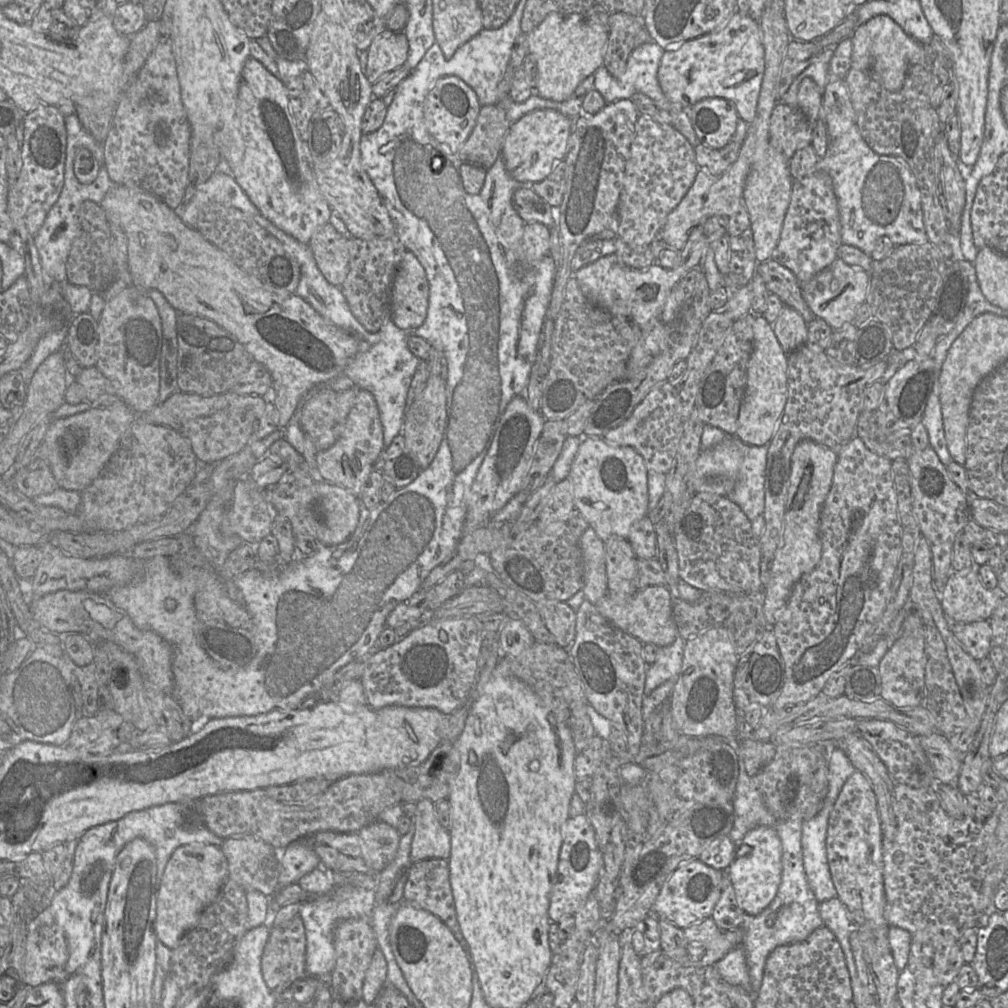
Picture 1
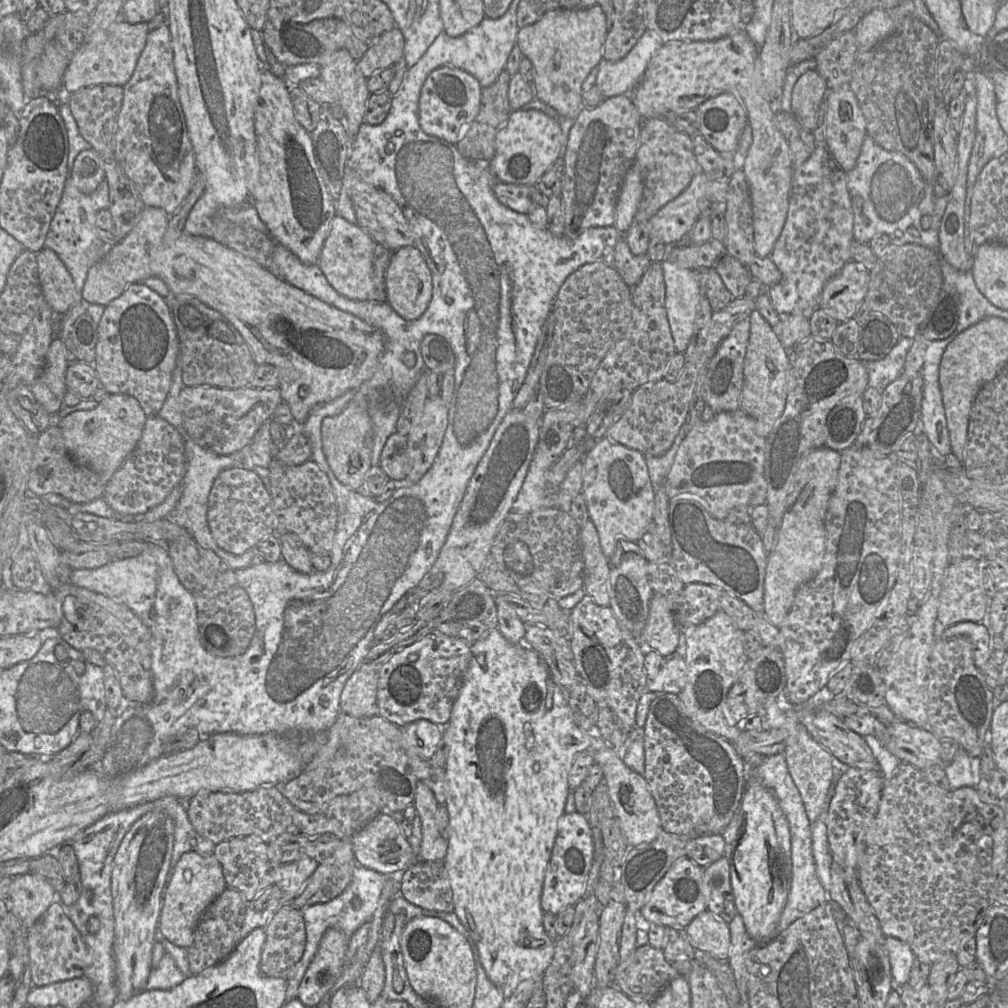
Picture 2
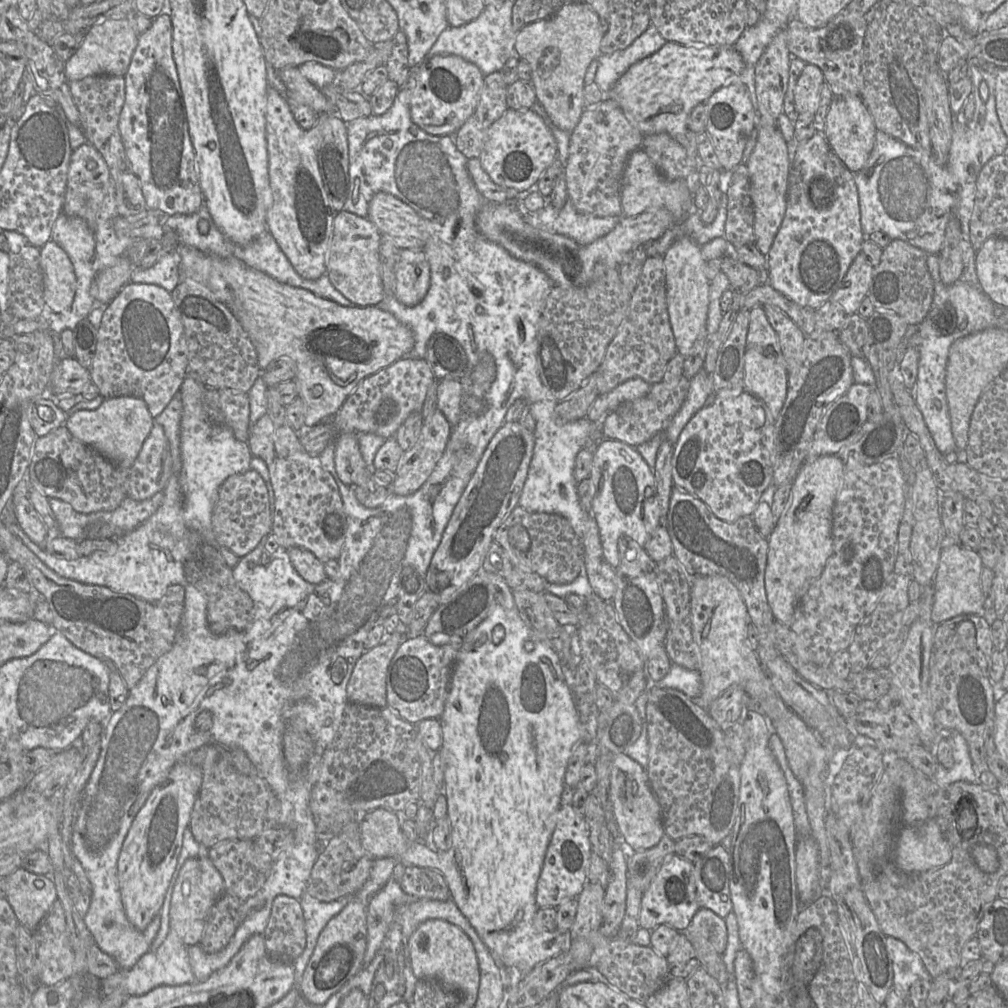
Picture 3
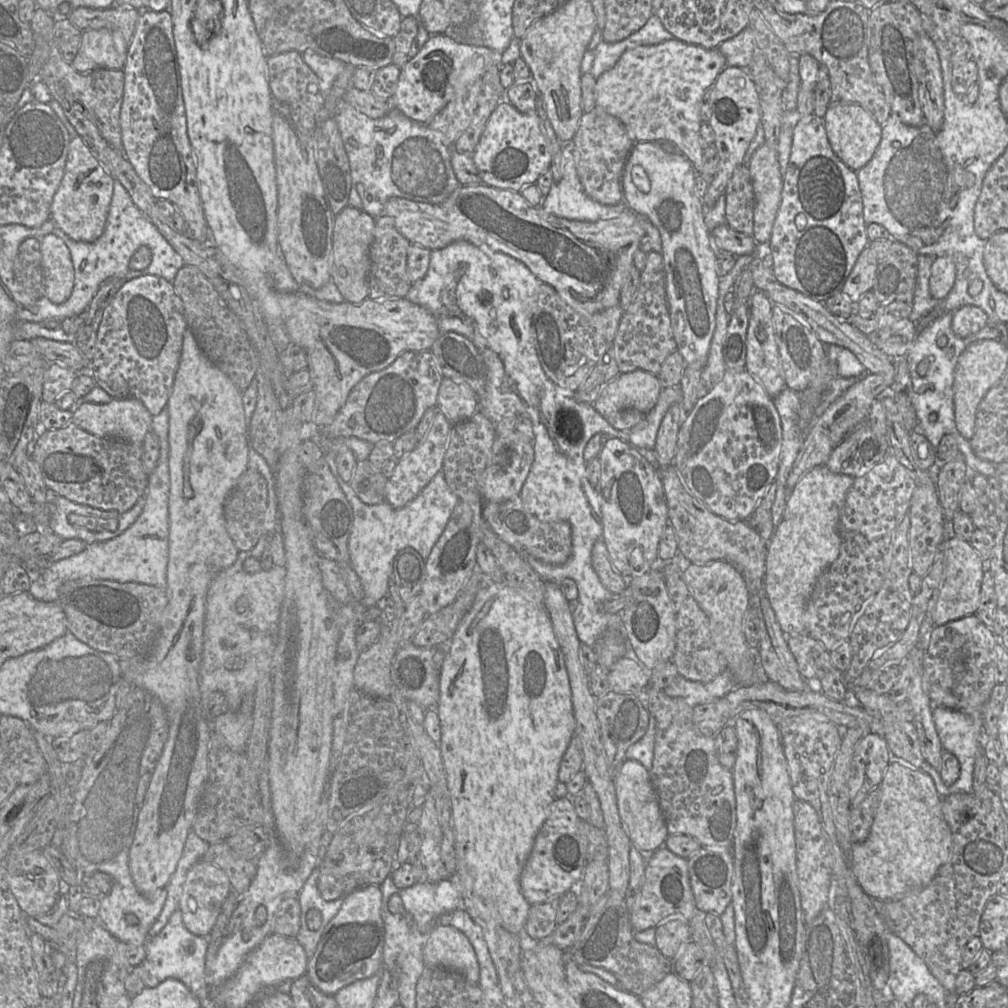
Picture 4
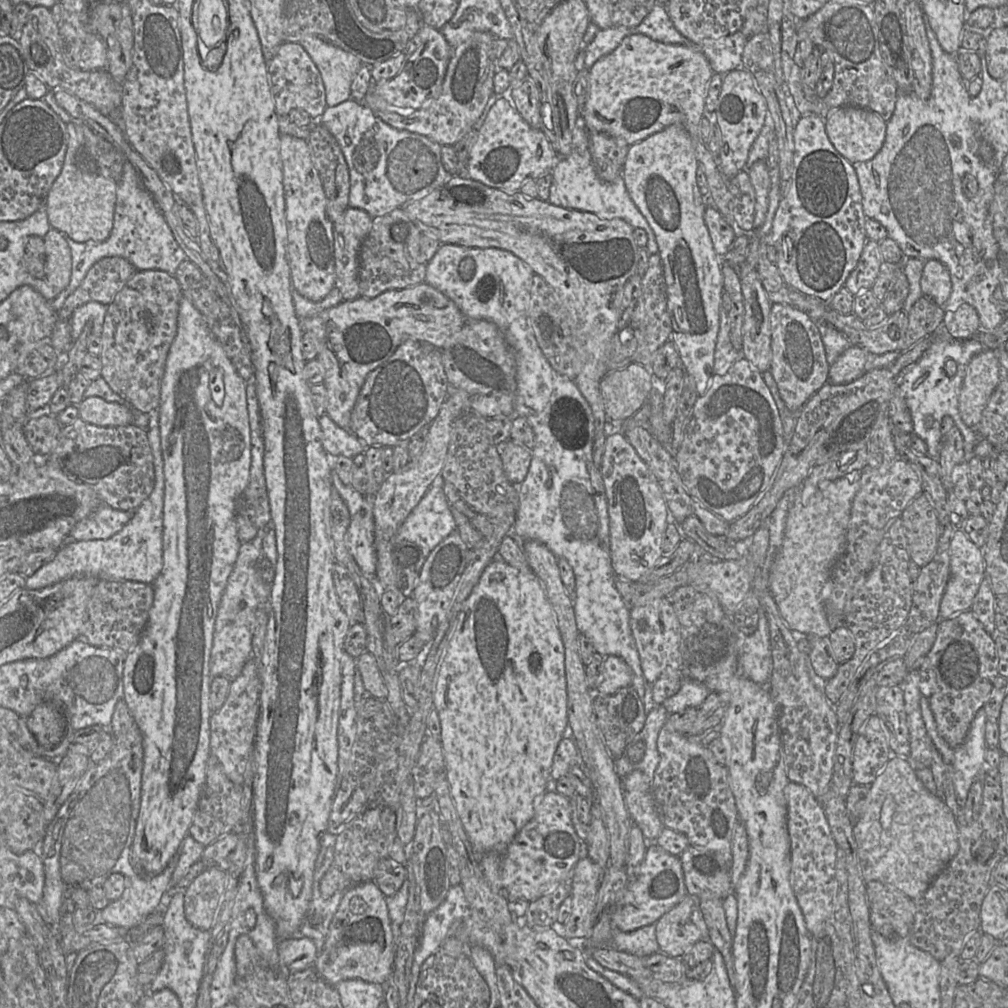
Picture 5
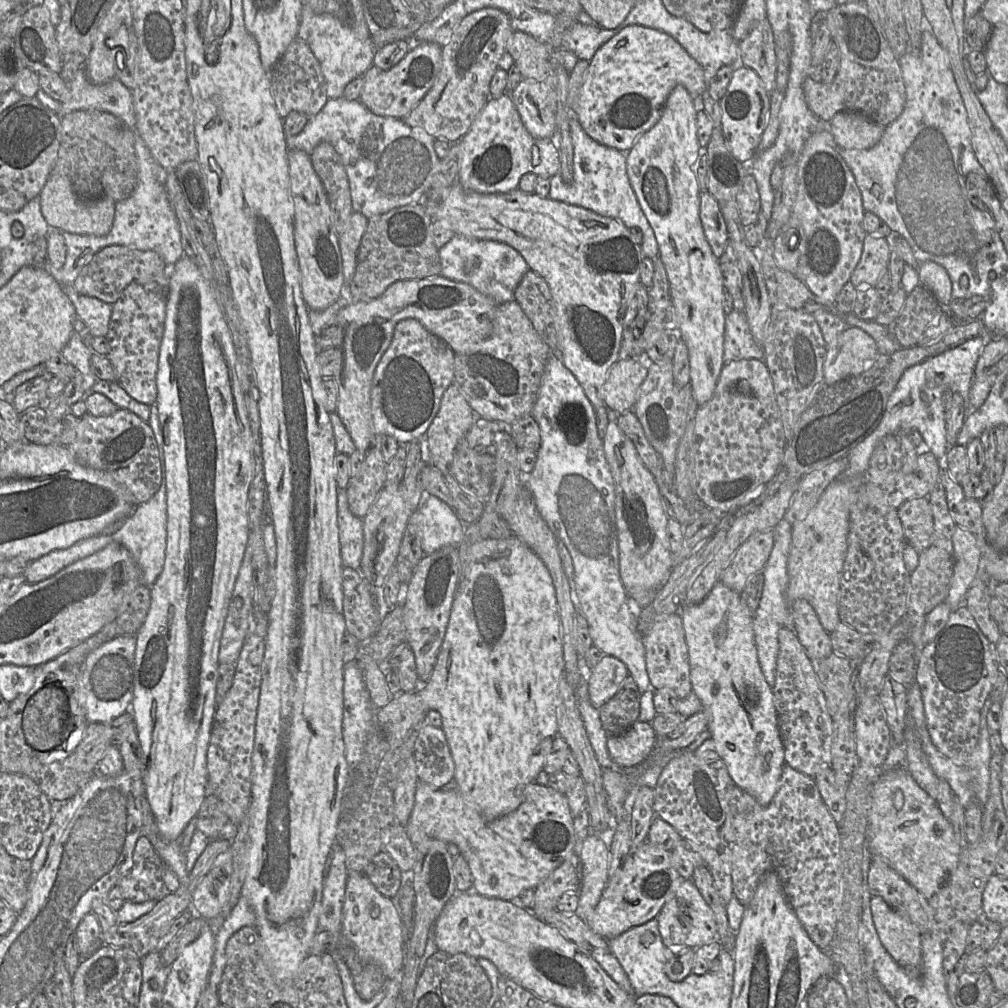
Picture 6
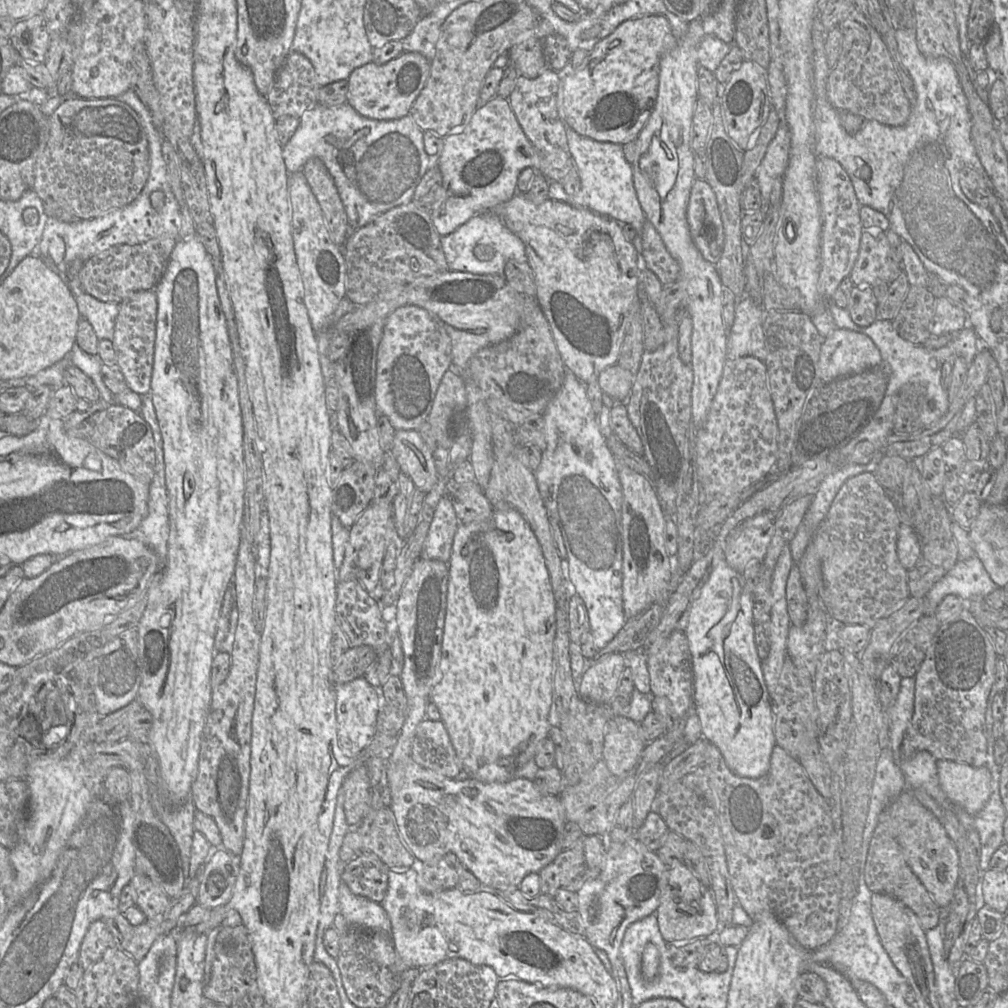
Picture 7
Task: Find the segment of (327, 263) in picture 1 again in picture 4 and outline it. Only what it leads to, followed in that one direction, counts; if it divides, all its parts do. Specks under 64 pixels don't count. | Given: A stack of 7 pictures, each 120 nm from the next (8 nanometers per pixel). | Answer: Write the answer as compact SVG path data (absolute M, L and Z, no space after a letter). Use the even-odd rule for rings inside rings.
M346 206L335 216L332 235L331 280L345 301L358 304L369 298L369 250L373 240L375 221L367 213Z

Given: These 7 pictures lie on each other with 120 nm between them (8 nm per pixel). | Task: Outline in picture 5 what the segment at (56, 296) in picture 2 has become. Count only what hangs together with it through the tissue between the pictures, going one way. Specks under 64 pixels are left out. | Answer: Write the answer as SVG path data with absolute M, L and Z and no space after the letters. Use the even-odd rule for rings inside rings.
M54 228L43 237L45 246L45 279L56 293L63 291L69 284L72 256L64 236Z

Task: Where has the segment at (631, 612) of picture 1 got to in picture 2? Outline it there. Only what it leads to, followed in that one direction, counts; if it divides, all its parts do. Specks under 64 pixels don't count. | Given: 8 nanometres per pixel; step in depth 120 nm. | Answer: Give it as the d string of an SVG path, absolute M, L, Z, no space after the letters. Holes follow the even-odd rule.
M654 593L646 625L639 636L641 644L647 644L661 656L669 657L677 650L683 637L674 620L672 603Z

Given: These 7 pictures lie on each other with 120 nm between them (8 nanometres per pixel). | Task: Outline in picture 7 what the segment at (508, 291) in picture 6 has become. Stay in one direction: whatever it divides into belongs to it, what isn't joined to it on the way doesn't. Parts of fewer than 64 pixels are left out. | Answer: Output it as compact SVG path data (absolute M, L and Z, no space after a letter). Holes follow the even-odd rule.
M492 211L476 214L454 232L441 237L440 241L450 271L504 276L504 267L508 260L515 260L519 263L527 262L526 250L522 240L510 231L502 219ZM478 245L492 247L493 258L488 261L478 260L473 252Z

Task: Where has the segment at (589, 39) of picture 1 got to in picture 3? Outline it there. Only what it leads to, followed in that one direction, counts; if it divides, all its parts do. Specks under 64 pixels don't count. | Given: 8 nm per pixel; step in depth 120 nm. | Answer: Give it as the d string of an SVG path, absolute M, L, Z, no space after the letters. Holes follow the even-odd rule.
M583 2L565 4L552 16L527 24L516 33L515 55L529 64L536 99L562 131L572 133L580 120L585 73L589 64L601 55L603 36L597 13Z

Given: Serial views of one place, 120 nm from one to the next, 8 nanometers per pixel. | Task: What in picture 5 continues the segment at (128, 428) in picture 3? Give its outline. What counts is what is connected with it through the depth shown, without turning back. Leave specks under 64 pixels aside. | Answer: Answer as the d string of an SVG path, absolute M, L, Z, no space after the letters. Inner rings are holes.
M91 396L83 399L77 407L79 418L92 425L115 427L133 423L129 405L108 402L100 397Z

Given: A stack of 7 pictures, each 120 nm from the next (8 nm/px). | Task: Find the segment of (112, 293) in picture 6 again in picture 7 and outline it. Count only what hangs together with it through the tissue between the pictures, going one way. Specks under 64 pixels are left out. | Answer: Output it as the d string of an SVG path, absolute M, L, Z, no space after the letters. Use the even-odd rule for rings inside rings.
M155 238L137 245L115 245L87 260L78 279L89 295L103 302L120 303L135 291L153 290L161 280L176 244L173 238Z

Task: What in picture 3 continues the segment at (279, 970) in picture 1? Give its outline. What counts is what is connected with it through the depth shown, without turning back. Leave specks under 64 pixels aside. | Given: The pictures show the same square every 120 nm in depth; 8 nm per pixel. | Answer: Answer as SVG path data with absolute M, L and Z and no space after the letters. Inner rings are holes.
M287 895L275 897L263 939L268 955L274 960L294 962L302 954L306 932L299 899Z

